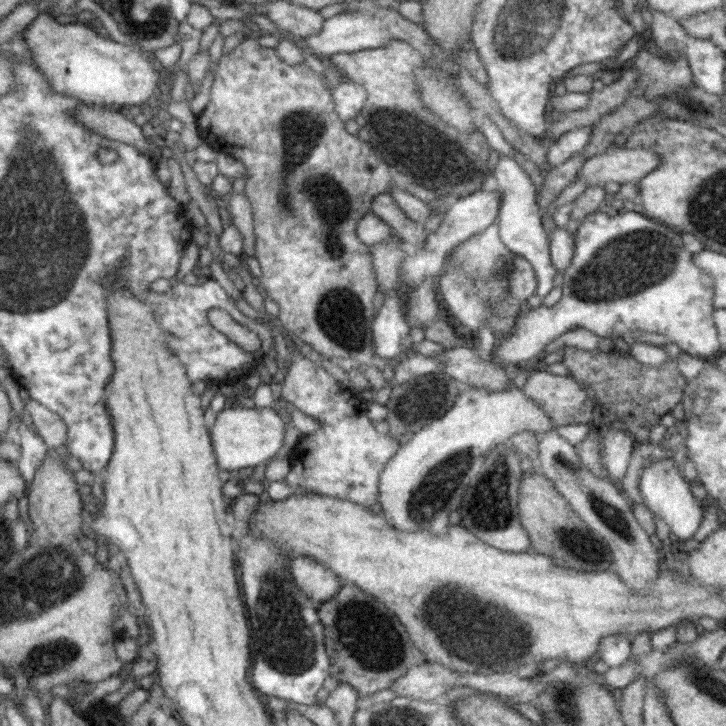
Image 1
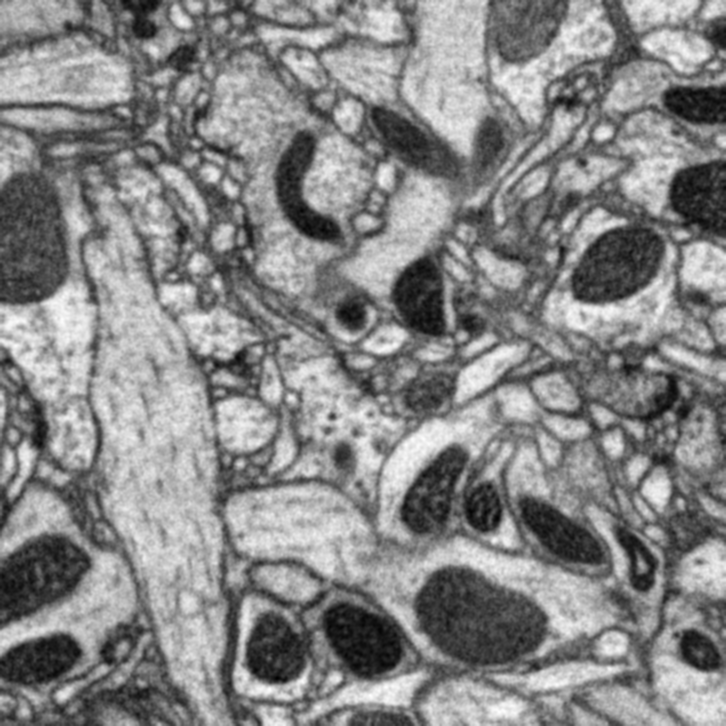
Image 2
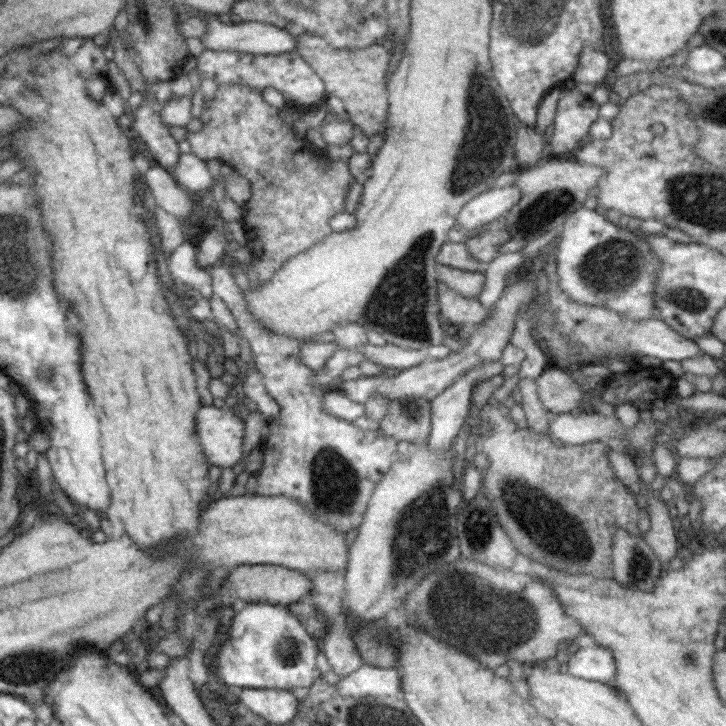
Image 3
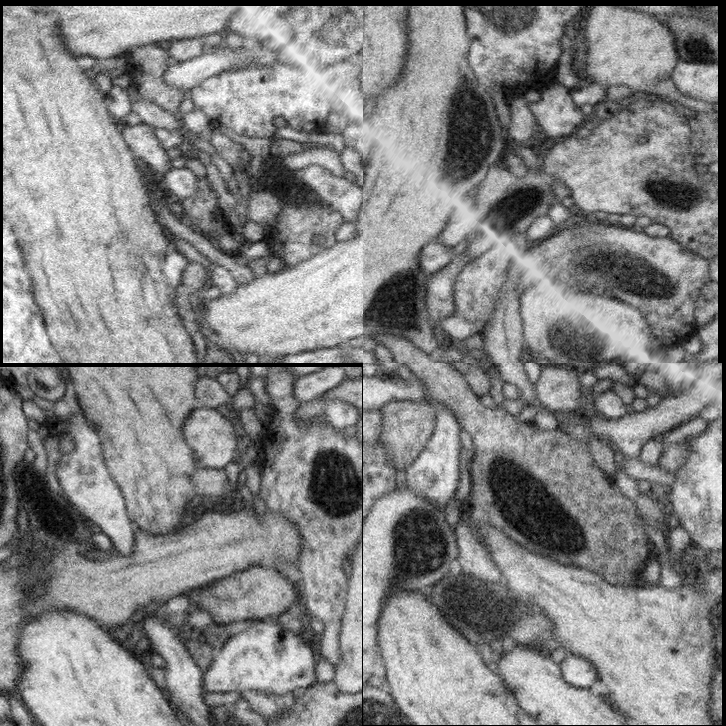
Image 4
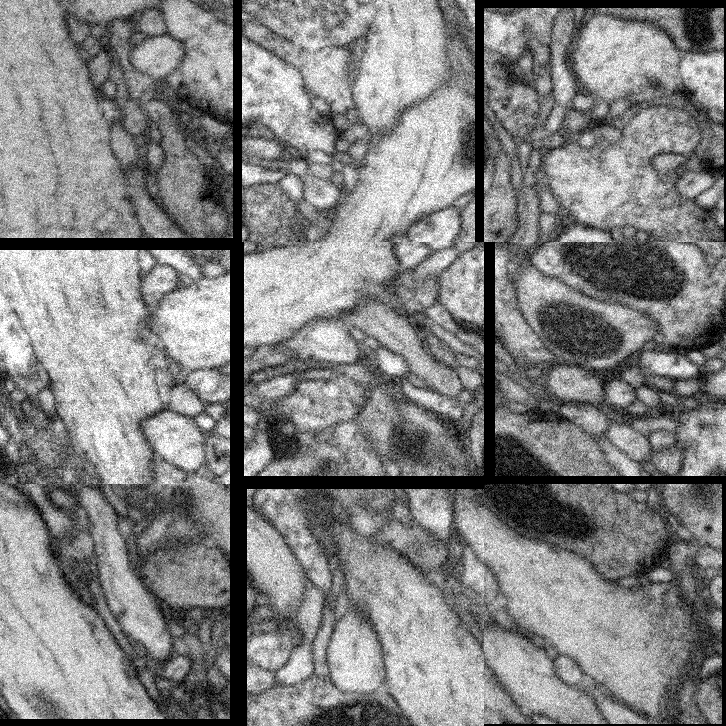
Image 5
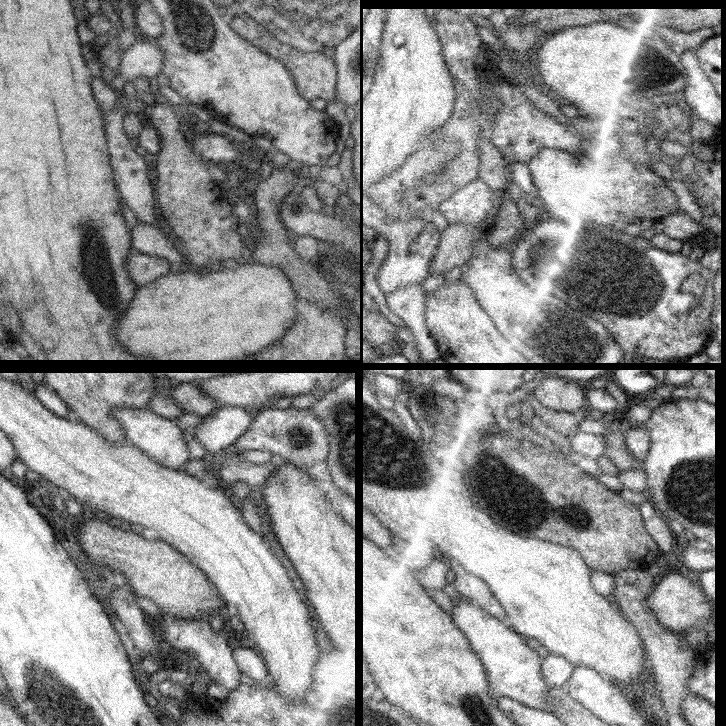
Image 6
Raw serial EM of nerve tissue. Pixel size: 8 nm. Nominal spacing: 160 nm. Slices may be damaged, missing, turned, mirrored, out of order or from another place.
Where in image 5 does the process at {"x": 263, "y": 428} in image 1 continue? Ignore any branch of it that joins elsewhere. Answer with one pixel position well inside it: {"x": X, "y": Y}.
{"x": 174, "y": 438}

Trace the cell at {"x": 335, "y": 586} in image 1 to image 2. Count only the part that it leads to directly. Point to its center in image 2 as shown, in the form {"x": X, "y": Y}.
{"x": 282, "y": 580}

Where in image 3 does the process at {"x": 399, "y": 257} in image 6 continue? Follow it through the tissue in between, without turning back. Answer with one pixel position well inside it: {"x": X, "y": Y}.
{"x": 487, "y": 208}

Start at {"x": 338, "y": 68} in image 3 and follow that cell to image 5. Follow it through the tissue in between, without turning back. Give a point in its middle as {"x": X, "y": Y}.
{"x": 325, "y": 73}

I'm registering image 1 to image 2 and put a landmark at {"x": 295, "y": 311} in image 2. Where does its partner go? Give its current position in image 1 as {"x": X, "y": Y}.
{"x": 288, "y": 319}

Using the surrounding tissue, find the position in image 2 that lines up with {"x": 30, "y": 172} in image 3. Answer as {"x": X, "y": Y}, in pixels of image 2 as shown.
{"x": 29, "y": 170}

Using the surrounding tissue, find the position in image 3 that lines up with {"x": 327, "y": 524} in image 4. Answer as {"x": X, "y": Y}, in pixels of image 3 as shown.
{"x": 322, "y": 521}

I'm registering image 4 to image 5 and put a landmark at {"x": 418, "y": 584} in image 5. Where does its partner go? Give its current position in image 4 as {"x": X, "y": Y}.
{"x": 414, "y": 580}

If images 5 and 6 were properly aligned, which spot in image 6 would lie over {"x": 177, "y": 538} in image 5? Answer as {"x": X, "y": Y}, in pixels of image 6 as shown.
{"x": 184, "y": 559}

